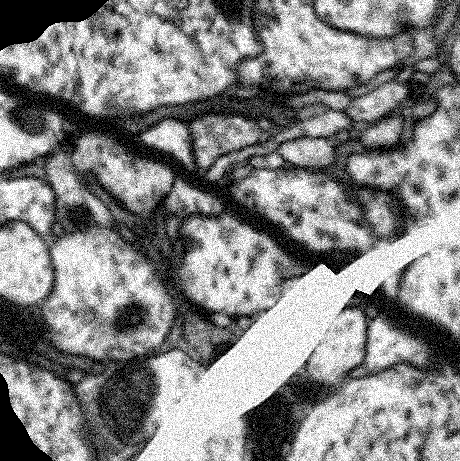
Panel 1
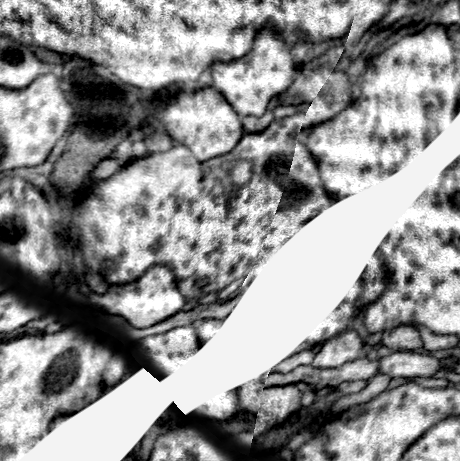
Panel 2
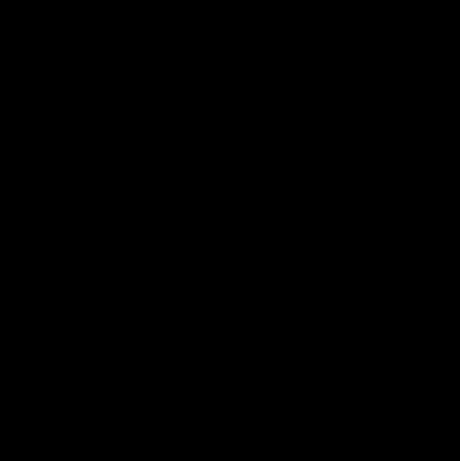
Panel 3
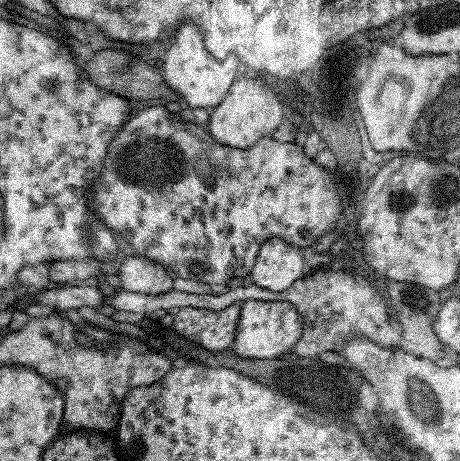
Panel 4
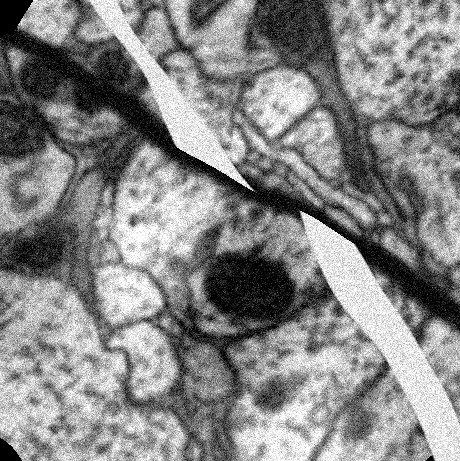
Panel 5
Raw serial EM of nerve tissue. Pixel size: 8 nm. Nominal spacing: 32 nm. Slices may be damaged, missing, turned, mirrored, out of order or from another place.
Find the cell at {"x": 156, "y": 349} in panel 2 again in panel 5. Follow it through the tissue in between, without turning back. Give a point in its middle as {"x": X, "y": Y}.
{"x": 282, "y": 99}

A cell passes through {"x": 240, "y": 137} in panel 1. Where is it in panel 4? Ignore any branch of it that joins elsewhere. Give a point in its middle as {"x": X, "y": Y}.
{"x": 217, "y": 330}

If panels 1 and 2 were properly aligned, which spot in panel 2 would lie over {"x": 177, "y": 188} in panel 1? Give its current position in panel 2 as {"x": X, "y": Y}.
{"x": 121, "y": 311}

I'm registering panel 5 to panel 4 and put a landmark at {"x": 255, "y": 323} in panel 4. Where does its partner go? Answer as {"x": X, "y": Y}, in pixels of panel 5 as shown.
{"x": 282, "y": 111}

